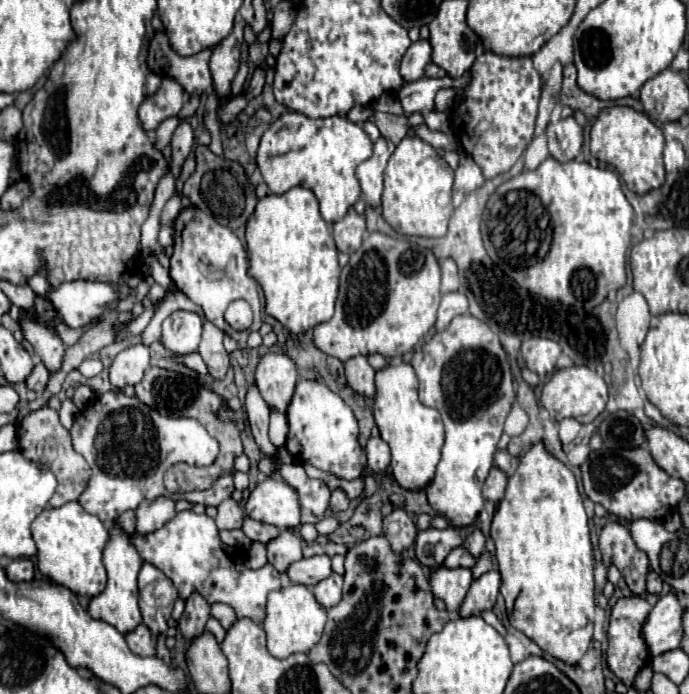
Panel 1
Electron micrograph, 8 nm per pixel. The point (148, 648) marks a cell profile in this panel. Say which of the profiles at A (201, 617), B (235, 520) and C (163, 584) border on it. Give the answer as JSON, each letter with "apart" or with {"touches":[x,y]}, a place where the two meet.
{"A":"apart","B":"apart","C":{"touches":[149,629]}}

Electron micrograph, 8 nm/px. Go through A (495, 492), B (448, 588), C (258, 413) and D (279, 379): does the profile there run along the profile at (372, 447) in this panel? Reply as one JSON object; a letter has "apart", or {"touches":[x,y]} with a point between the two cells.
{"A":"apart","B":"apart","C":"apart","D":"apart"}

